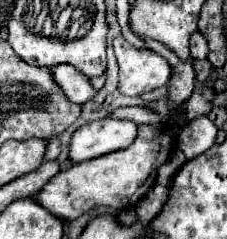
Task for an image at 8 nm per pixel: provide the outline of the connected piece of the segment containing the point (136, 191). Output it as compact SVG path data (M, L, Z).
M140 125L138 139L128 149L122 149L110 155L100 155L86 163L78 163L78 165L72 165L70 169L60 171L46 183L46 187L42 187L42 191L34 195L34 199L58 219L72 221L80 217L82 213L90 211L92 207L106 205L106 207L114 207L122 211L124 207L126 209L134 207L144 197L136 205L136 215L140 221L148 223L150 219L158 215L158 209L162 209L162 205L168 199L168 187L154 185L154 177L158 169L156 165L158 149L160 149L160 131L150 125Z

